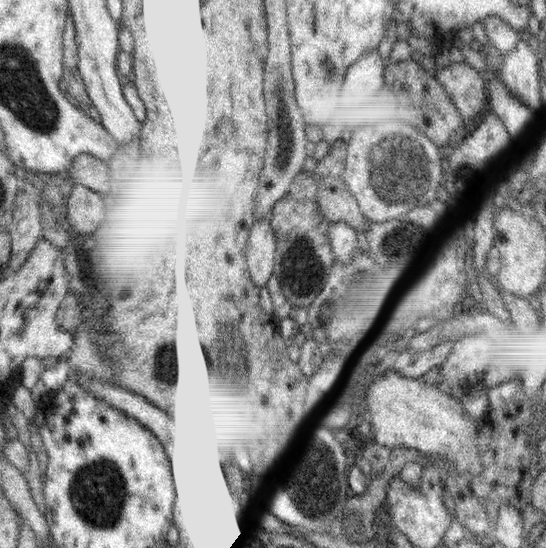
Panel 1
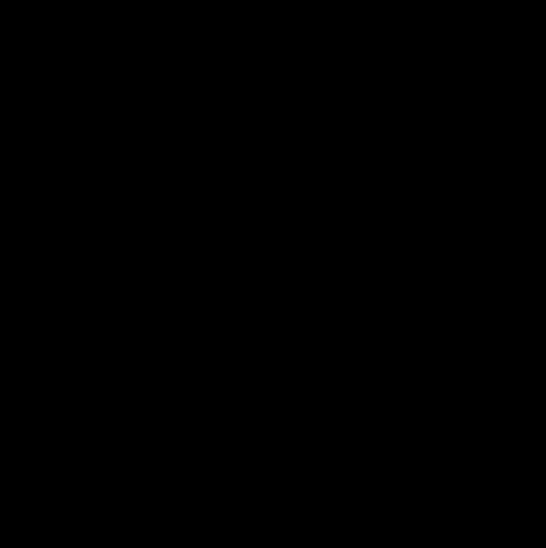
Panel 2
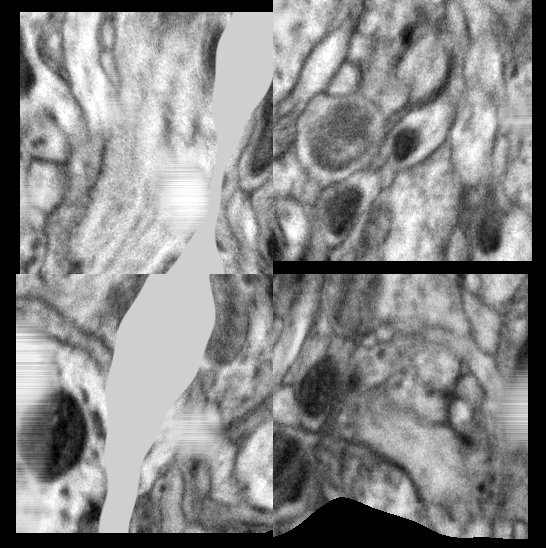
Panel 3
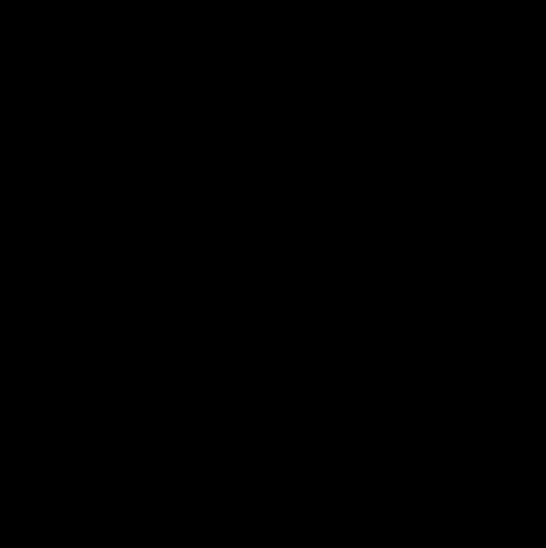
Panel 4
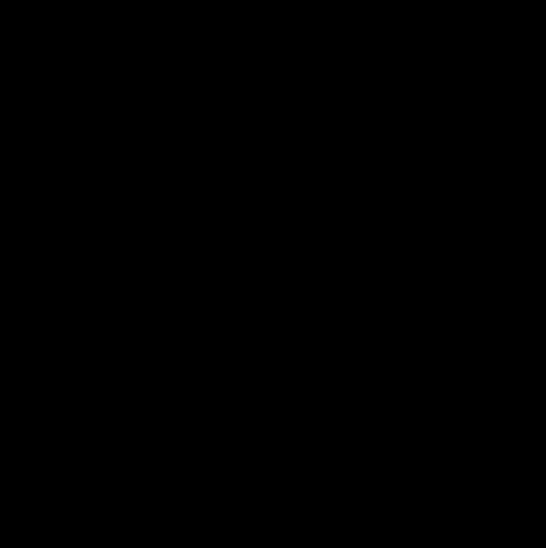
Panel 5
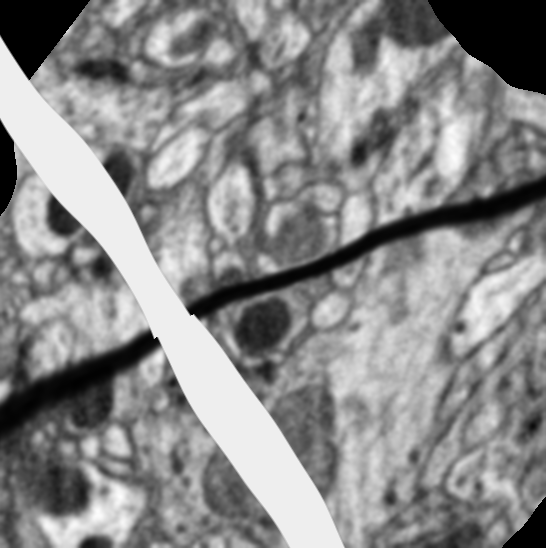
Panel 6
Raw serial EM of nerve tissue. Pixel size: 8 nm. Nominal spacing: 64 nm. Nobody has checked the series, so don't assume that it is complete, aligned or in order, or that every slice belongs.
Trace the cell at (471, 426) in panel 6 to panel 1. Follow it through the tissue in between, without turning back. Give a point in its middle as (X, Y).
(86, 214)

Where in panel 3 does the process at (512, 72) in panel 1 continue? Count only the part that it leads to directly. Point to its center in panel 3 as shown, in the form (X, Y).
(485, 67)

